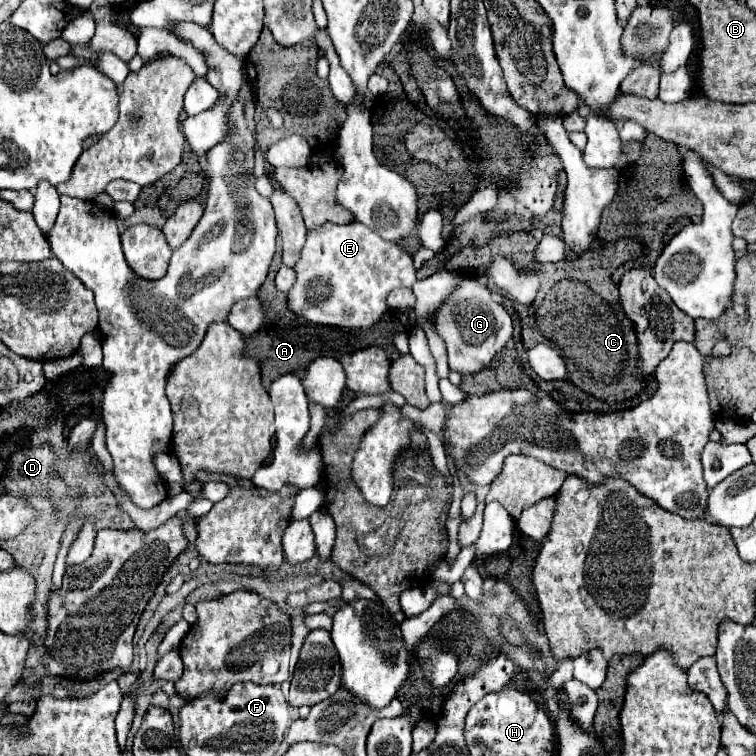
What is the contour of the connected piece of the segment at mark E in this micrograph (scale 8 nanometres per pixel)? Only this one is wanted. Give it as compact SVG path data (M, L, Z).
M360 222L322 224L320 228L310 230L306 246L294 270L298 276L296 284L288 292L288 308L314 324L338 328L366 328L376 324L388 310L386 306L388 292L398 286L412 286L416 282L416 270L410 254L396 244L384 242L376 232L372 232Z

